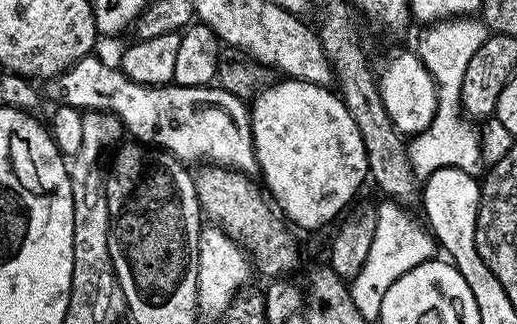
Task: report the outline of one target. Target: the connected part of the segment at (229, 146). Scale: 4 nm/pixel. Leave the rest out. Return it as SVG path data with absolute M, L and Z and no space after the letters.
M88 56L77 60L64 74L54 79L53 86L59 89L58 101L65 106L74 106L86 112L89 110L106 110L109 114L116 114L123 122L123 129L136 142L157 146L161 150L168 150L175 158L184 164L199 162L198 164L214 164L226 166L248 176L257 170L255 161L255 142L251 138L251 112L248 103L242 102L239 94L230 94L214 85L206 86L146 86L129 80L122 70L102 62L96 56Z

